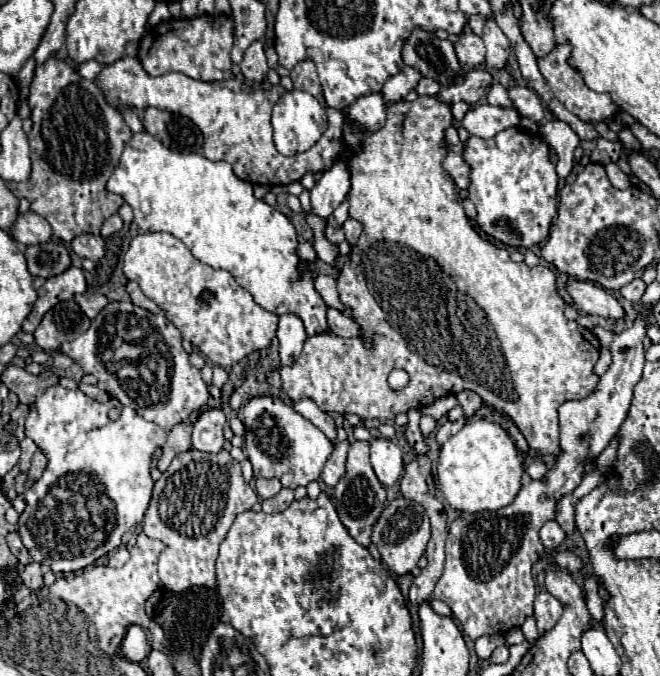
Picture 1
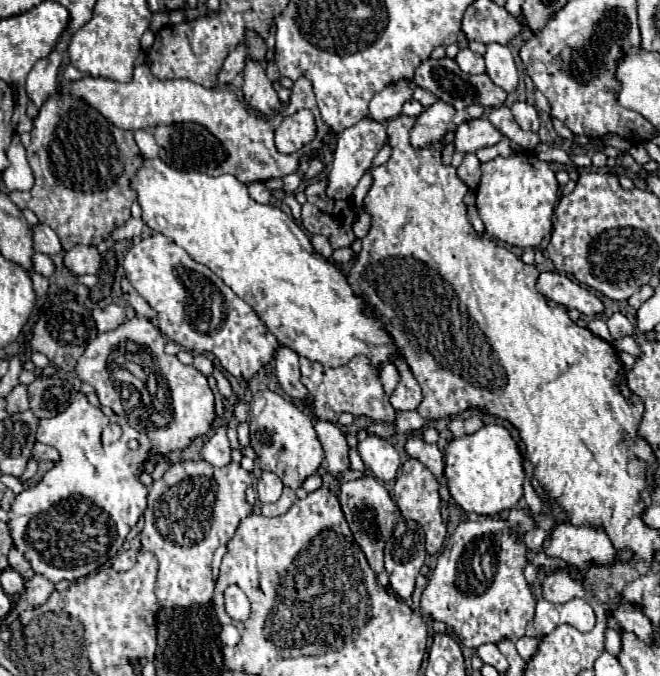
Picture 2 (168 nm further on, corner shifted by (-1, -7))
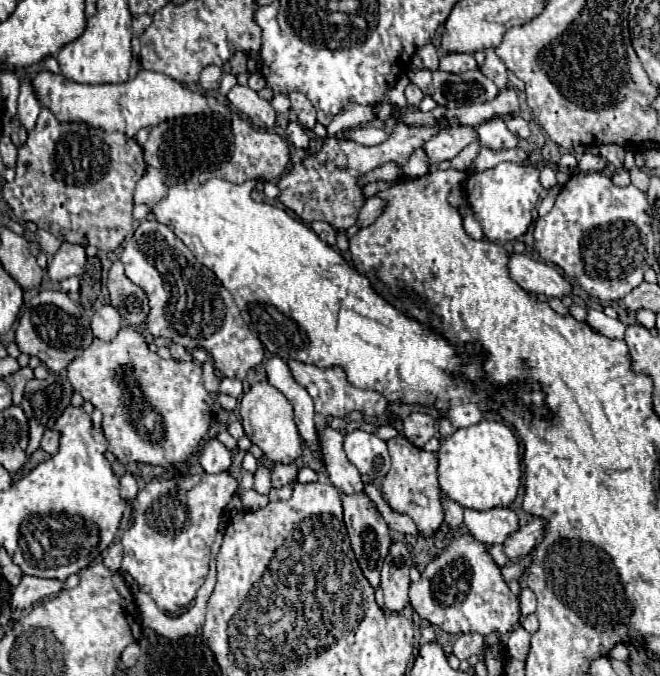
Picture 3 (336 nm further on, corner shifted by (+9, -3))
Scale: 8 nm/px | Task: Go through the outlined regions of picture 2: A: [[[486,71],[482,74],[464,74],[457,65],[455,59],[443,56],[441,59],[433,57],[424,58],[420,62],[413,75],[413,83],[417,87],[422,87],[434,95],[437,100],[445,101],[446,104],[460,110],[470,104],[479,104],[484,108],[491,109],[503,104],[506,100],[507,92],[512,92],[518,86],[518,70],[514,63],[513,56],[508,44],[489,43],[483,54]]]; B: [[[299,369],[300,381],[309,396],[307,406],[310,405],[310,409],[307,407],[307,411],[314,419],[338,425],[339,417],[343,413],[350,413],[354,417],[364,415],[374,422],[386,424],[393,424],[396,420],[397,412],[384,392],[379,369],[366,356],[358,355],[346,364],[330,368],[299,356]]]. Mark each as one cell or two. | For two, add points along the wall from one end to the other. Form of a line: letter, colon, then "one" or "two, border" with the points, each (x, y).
A: two, border (485, 71), (496, 84), (507, 91)
B: one

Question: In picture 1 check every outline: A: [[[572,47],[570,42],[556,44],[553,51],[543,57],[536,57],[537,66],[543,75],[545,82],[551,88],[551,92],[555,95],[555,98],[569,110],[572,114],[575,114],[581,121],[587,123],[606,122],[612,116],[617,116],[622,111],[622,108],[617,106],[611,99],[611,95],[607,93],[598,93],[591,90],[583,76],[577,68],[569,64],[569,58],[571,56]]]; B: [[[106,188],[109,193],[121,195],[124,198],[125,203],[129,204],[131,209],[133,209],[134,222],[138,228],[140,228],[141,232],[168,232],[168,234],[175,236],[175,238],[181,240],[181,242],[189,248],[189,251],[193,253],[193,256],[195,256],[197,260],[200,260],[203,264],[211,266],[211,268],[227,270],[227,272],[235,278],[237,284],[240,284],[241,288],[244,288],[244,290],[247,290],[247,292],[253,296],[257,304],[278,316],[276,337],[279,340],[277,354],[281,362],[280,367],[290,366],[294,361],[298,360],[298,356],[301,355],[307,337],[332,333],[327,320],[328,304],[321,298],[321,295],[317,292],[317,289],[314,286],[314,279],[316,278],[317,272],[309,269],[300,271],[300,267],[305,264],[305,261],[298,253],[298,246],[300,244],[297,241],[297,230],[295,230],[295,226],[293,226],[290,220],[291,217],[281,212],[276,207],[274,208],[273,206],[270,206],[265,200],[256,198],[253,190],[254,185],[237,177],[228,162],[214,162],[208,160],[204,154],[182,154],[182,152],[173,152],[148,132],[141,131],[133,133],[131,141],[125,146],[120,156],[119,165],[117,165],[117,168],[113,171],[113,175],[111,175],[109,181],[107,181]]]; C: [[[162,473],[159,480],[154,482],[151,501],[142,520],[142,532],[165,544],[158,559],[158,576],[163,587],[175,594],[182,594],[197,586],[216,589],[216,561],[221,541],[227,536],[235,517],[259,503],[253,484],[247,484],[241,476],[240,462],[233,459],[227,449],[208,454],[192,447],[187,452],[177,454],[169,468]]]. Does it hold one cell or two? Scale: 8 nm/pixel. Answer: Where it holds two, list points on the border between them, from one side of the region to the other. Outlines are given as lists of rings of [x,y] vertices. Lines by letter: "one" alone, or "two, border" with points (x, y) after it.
A: one
B: two, border (278, 317), (282, 313), (295, 314), (304, 325), (304, 332), (308, 336)
C: one

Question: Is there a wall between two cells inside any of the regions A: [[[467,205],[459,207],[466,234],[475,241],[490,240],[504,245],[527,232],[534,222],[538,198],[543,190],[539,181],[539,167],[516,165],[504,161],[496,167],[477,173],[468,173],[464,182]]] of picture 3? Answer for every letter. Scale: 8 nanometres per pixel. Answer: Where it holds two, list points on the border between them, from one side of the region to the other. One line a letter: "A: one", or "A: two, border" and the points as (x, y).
A: two, border (467, 204), (477, 222), (485, 239)

